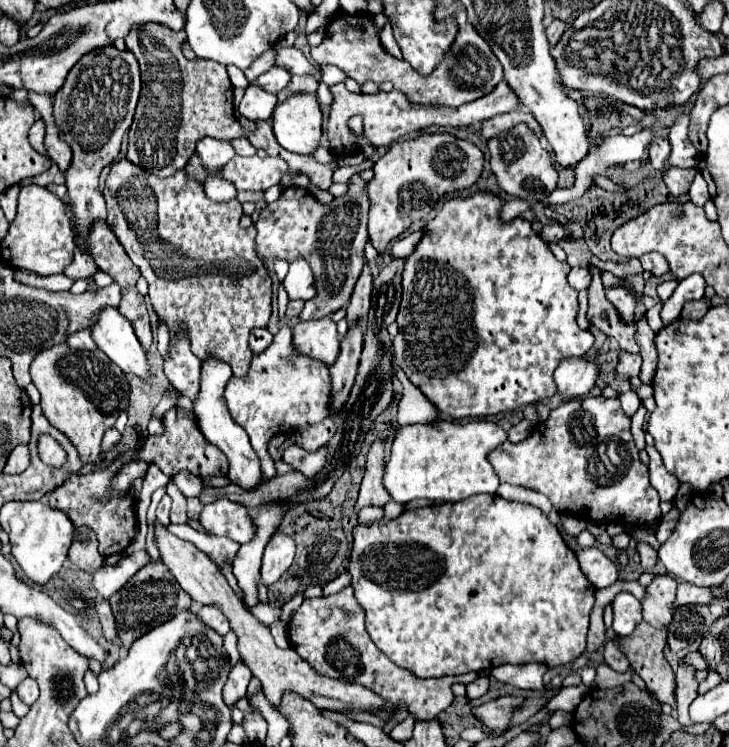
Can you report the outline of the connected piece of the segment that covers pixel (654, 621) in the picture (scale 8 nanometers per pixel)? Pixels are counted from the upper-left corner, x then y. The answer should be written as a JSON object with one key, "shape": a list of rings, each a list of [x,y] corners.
{"shape":[[[657,575],[655,581],[645,589],[643,619],[657,629],[667,629],[675,613],[675,589],[677,581],[669,575]]]}

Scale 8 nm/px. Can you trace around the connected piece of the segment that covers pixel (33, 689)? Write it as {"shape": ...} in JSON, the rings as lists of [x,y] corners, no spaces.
{"shape":[[[27,677],[25,681],[19,683],[17,695],[19,695],[19,699],[21,699],[25,705],[33,705],[33,703],[37,701],[37,697],[39,697],[39,687],[37,687],[37,683],[35,683],[31,677]]]}

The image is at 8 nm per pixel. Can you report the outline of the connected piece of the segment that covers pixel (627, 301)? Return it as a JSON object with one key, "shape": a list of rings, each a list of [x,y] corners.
{"shape":[[[623,287],[607,289],[607,299],[621,313],[621,321],[635,321],[635,295]]]}

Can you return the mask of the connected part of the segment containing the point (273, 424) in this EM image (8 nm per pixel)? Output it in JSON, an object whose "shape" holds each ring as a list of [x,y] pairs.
{"shape":[[[281,327],[279,333],[275,335],[273,343],[263,353],[253,355],[247,375],[229,379],[229,383],[225,387],[225,399],[227,399],[227,409],[229,409],[231,417],[247,431],[251,445],[253,445],[253,451],[261,459],[263,481],[273,479],[275,467],[273,467],[273,461],[269,459],[269,453],[267,453],[267,445],[269,445],[271,437],[275,437],[277,433],[293,433],[297,427],[311,425],[311,423],[315,425],[327,417],[327,413],[329,413],[329,369],[313,359],[307,359],[307,357],[295,353],[293,343],[291,343],[291,329]]]}

